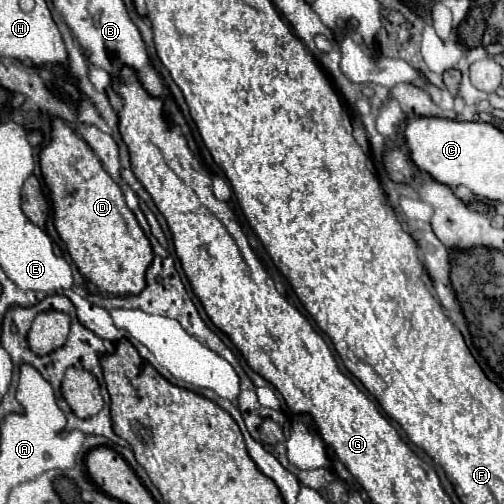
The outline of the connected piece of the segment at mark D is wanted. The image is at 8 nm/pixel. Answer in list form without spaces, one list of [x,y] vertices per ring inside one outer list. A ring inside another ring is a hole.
[[[54,118],[52,120],[52,142],[42,150],[40,166],[42,166],[42,176],[46,180],[46,186],[50,190],[56,232],[66,242],[68,252],[70,252],[74,264],[78,266],[78,270],[82,272],[82,276],[102,292],[120,294],[120,296],[138,294],[144,288],[144,272],[152,260],[152,246],[150,246],[148,238],[144,236],[142,228],[138,226],[136,216],[126,206],[118,184],[102,168],[98,156],[74,132],[72,126],[68,126],[60,118]]]

